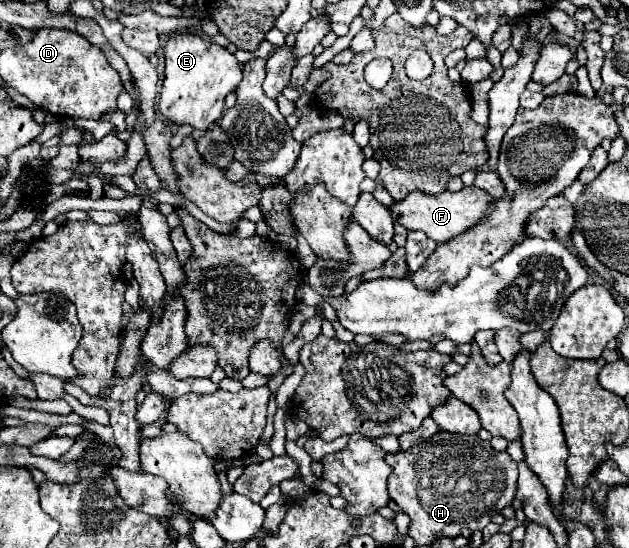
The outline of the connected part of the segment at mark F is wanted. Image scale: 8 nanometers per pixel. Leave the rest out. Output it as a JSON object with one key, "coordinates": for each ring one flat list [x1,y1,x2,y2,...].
{"coordinates":[[472,186,472,188,462,188,458,192,444,190,442,194,436,194,436,196,430,196,424,192,410,192,402,202,396,202,390,210,392,210,394,220,398,224,402,224,404,228,422,230,422,232,426,232,428,238,442,244,442,242,448,242,448,240,464,234,466,230,474,228,484,216,488,216,488,212,492,212,494,204,496,204,496,198,488,196,488,192]]}

